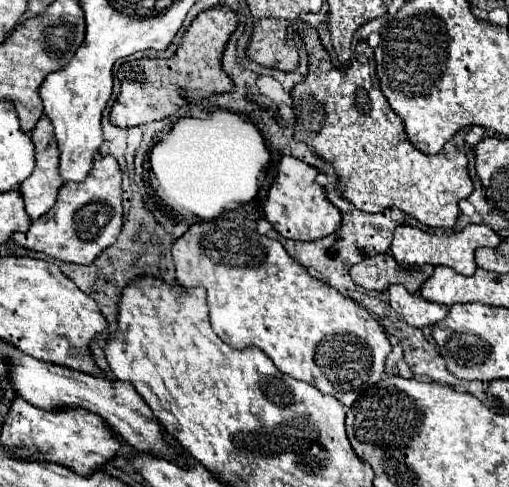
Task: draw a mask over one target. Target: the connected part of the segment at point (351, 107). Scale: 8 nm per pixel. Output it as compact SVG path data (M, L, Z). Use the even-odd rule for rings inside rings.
M312 32L312 36L302 34L302 42L304 42L306 52L308 52L308 76L306 76L304 82L296 84L294 90L292 90L294 112L296 112L296 118L298 118L298 120L296 120L296 126L294 126L294 140L304 142L314 154L318 154L318 156L320 156L322 160L326 160L328 164L332 164L332 168L334 168L334 172L336 172L336 176L338 176L338 186L340 186L342 196L344 196L348 202L352 202L358 210L362 210L362 212L380 212L380 210L384 210L384 208L392 208L392 206L396 206L398 210L406 212L408 216L416 218L418 222L422 222L424 226L430 226L430 228L454 228L454 224L456 224L456 220L458 220L458 214L460 214L460 210L458 210L458 202L460 202L462 198L468 198L468 196L472 194L472 190L474 190L472 180L470 180L470 174L468 174L468 158L466 158L466 152L464 152L464 136L466 136L466 130L460 130L460 132L458 132L458 134L456 134L456 136L444 146L444 150L440 150L438 154L434 154L434 156L422 154L420 150L416 150L416 148L408 142L400 118L390 110L390 106L388 106L388 102L386 102L386 98L384 98L380 86L378 86L376 66L374 66L374 54L372 54L370 46L368 46L366 42L360 42L360 44L358 44L358 50L354 52L354 58L350 60L350 68L340 66L340 70L338 70L338 68L332 64L330 54L322 48L320 40L318 40L314 34L316 34L316 32Z

